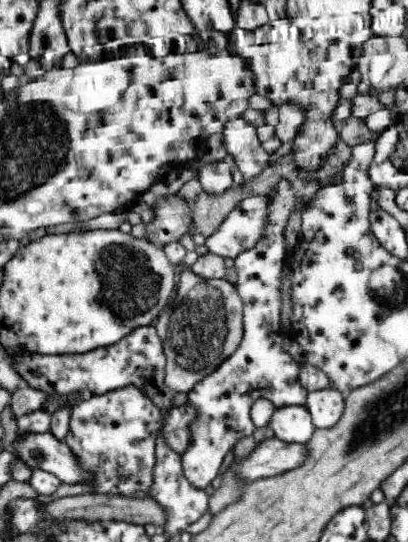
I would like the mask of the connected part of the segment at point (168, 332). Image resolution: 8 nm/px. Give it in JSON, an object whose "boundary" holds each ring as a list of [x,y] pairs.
{"boundary":[[[182,266],[177,274],[176,294],[173,305],[158,315],[153,326],[162,339],[166,355],[165,382],[185,394],[211,375],[236,349],[243,335],[243,300],[233,283],[225,278],[207,279]]]}

